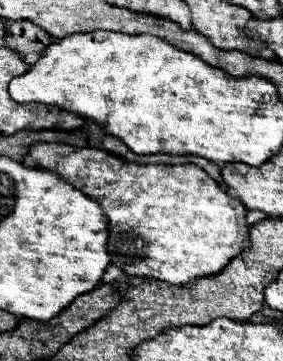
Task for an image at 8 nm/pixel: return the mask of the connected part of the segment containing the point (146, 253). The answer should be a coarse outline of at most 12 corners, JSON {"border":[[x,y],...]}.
{"border":[[29,148],[99,202],[111,264],[187,284],[249,248],[245,206],[193,164]]}

